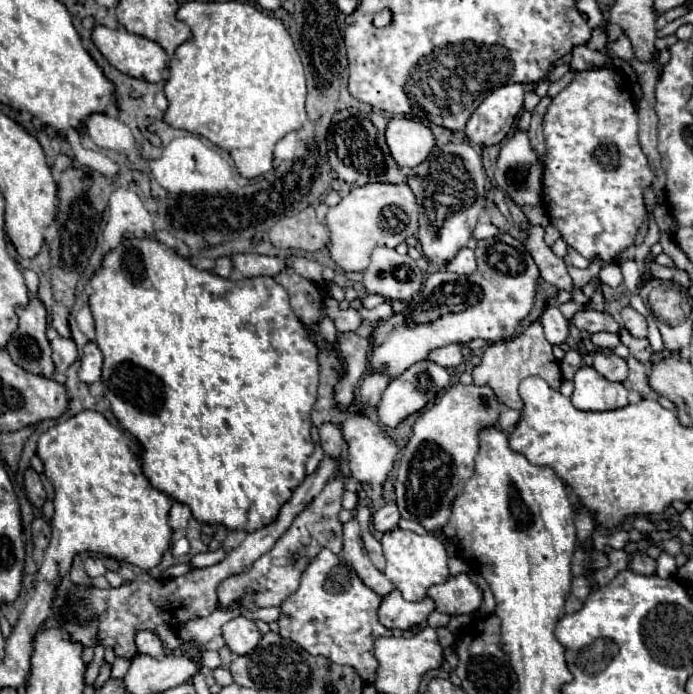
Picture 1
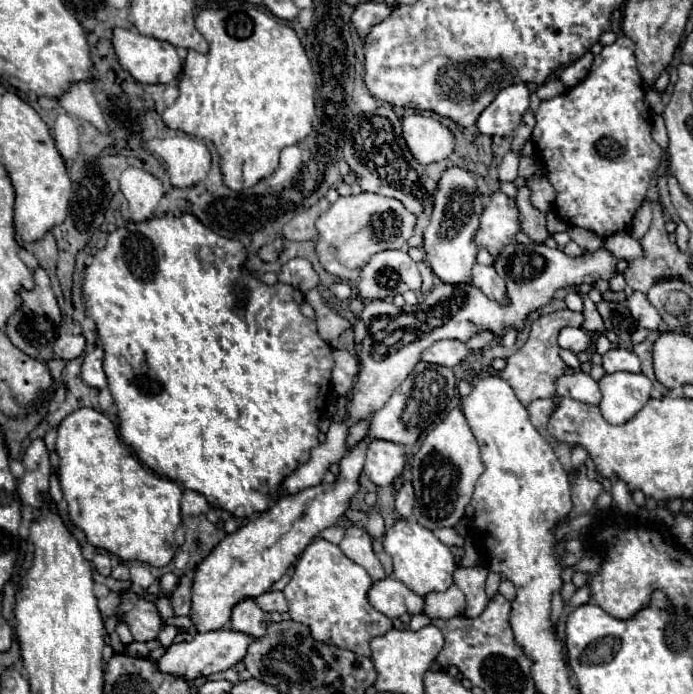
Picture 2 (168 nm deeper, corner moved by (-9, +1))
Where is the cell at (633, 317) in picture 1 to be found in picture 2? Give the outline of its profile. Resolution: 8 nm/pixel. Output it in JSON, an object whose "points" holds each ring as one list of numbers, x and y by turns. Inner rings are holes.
{"points":[[635,291,635,293,627,299,627,305,629,305,631,315,633,315,643,327,647,327,649,331,657,331,657,329,659,329,659,325,661,325,661,315,659,315,659,311,649,303,649,299,647,299,645,293]]}

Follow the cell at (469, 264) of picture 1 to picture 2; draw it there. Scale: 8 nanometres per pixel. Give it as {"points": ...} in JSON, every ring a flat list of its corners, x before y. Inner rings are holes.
{"points":[[475,265,473,267,473,285,477,289,481,289,487,297,491,297,493,301,497,301,499,305,507,305,507,289,505,289,505,281,497,275,497,271,489,265]]}

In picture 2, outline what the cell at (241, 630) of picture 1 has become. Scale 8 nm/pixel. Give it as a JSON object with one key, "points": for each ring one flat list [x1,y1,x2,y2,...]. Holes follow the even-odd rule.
{"points":[[247,597,233,607,231,629,247,633,251,637,263,637,267,633,267,613,259,609,255,599]]}

